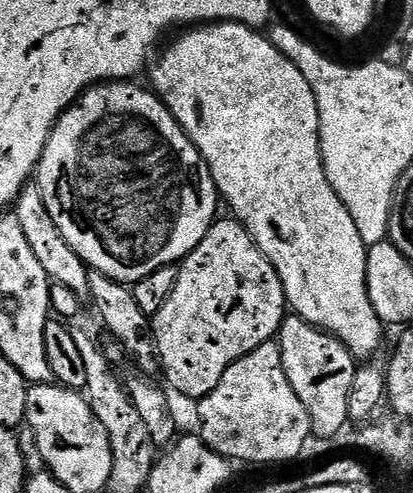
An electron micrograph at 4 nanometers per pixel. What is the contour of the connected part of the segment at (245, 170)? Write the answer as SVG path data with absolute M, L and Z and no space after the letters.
M207 23L180 32L176 36L180 37L167 50L164 48L150 66L150 88L199 149L220 198L226 208L228 205L235 212L234 220L246 227L277 271L290 312L330 333L352 357L371 359L379 349L379 336L385 332L385 326L377 311L373 311L373 303L369 303L369 247L358 234L353 215L349 215L325 175L319 146L319 108L305 75L284 53L277 51L270 36L262 37L259 33L262 32L258 28L234 23Z

